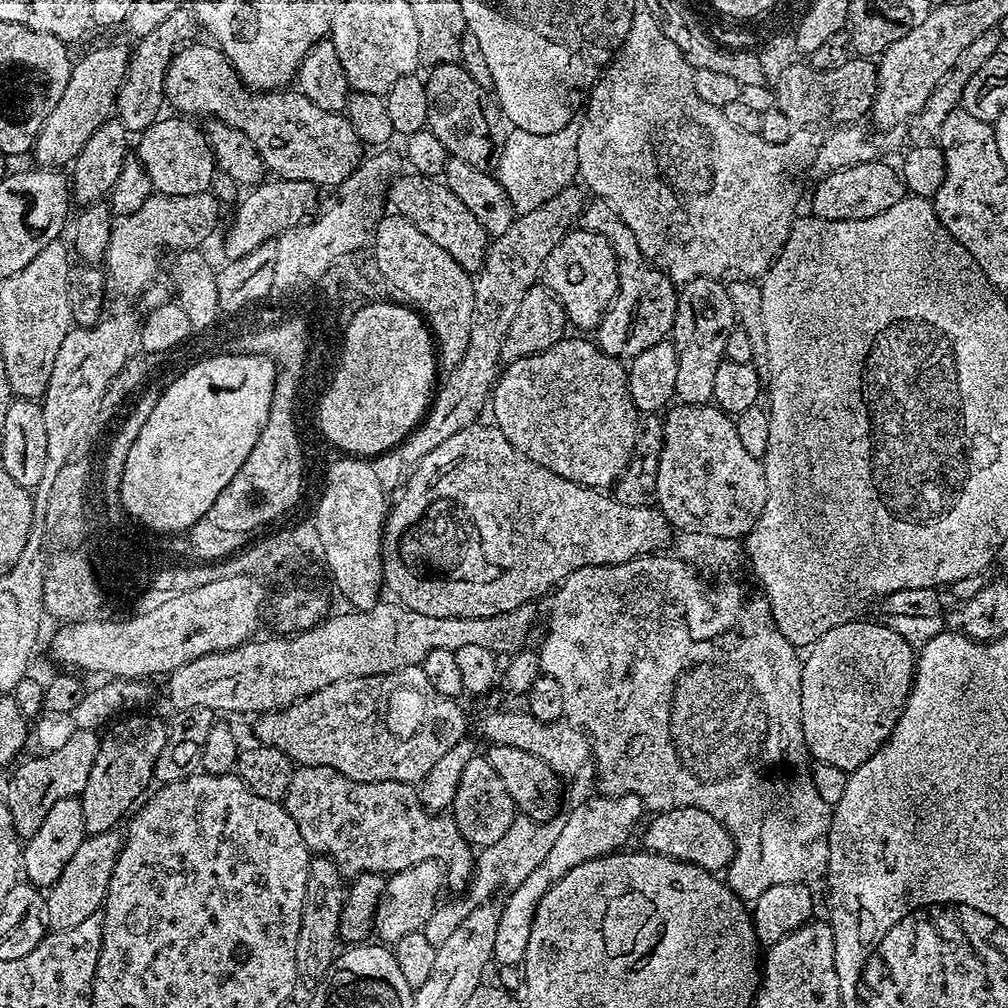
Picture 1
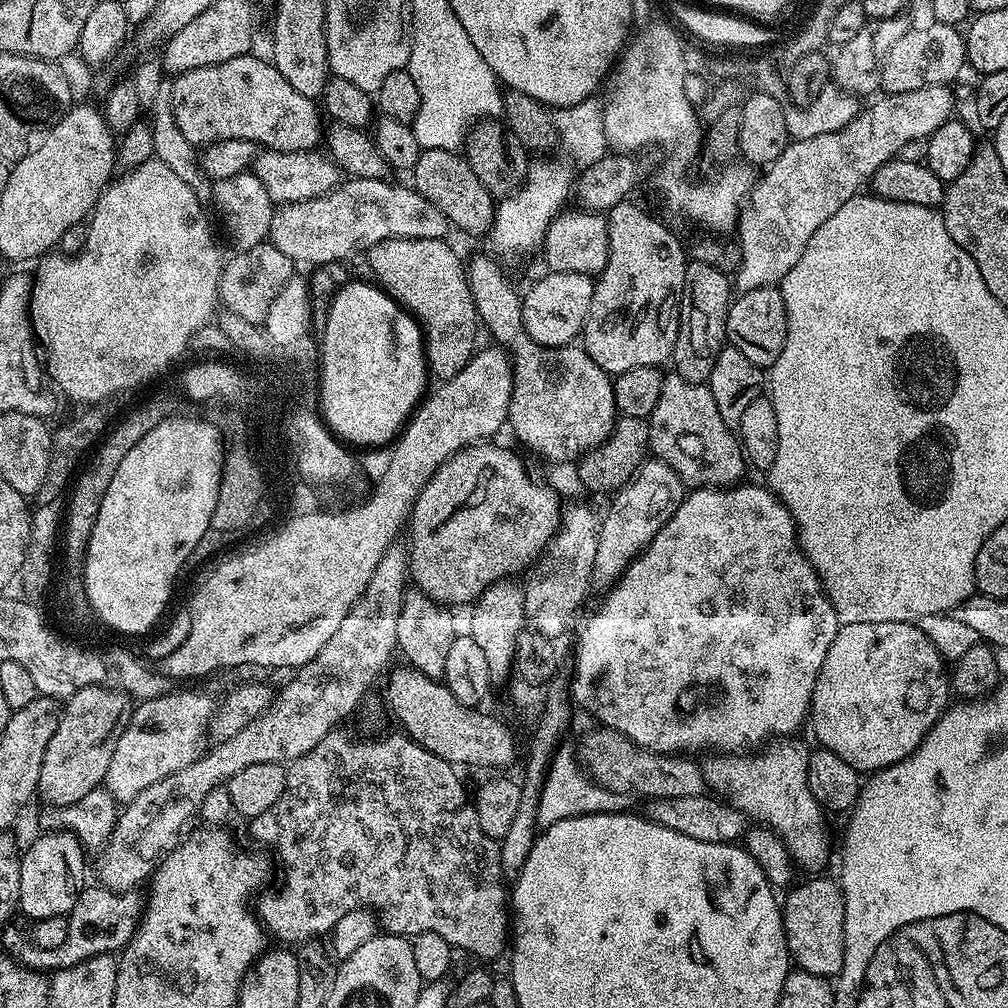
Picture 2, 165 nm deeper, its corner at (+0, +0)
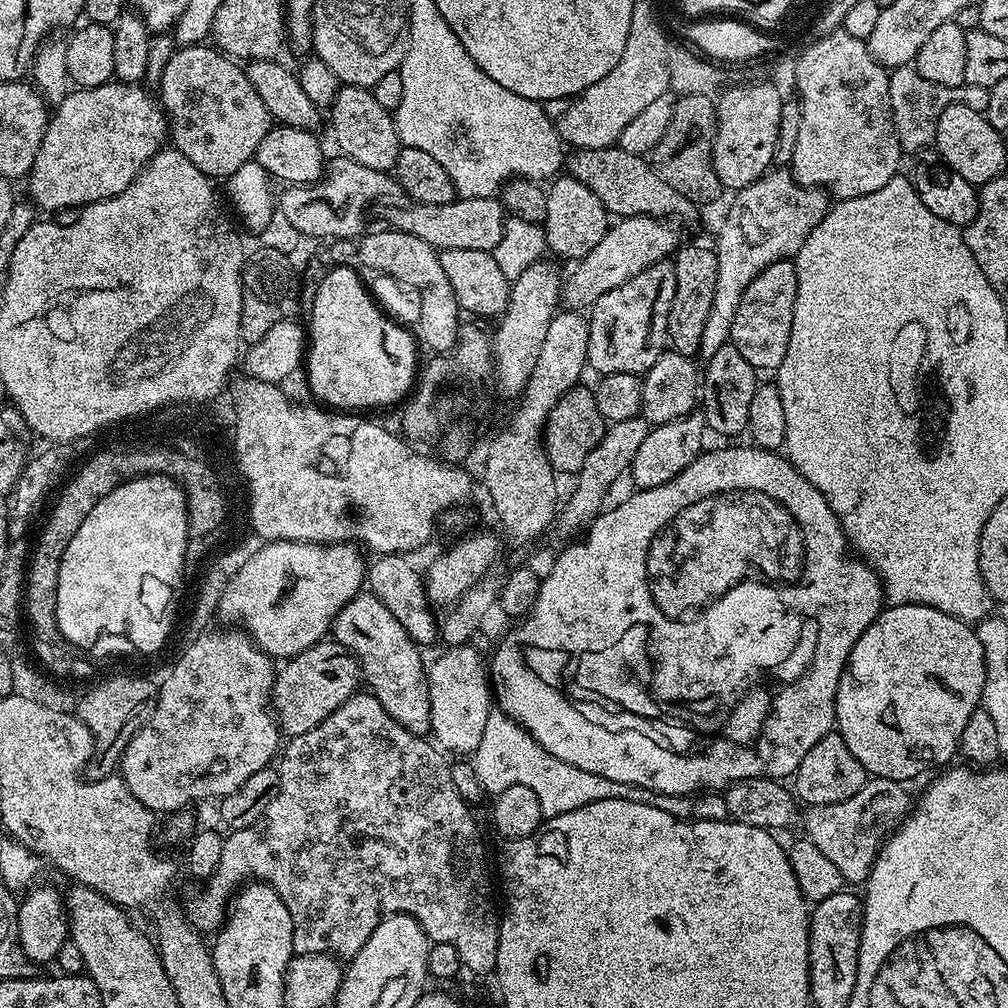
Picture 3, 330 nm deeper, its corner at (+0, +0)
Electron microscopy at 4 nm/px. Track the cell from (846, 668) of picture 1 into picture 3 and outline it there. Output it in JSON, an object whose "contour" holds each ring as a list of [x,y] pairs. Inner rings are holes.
{"contour":[[[893,604],[866,626],[850,650],[848,665],[838,682],[834,728],[869,777],[909,782],[935,764],[947,765],[947,760],[957,755],[962,730],[966,730],[966,722],[981,707],[985,682],[982,642],[978,642],[971,623],[930,606]]]}

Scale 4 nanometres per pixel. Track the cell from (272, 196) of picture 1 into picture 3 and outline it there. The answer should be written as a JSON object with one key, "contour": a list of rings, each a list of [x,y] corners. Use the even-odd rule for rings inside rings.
{"contour":[[[496,196],[486,198],[457,198],[445,204],[418,204],[404,202],[401,208],[392,208],[388,220],[398,232],[409,232],[422,238],[430,247],[446,250],[486,250],[492,253],[502,240],[506,213]]]}

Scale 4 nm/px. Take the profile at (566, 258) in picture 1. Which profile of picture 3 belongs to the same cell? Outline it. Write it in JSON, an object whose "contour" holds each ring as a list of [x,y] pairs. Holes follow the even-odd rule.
{"contour":[[[567,174],[557,175],[547,185],[546,191],[546,218],[542,227],[548,243],[547,251],[564,260],[579,262],[608,233],[610,214],[604,209],[602,202],[598,202],[598,194],[594,194],[594,190],[582,186],[582,182]]]}

